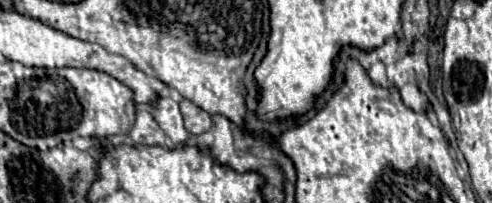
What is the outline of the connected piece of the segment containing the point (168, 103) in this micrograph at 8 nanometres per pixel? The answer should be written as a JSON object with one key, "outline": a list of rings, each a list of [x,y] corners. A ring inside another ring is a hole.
{"outline":[[[160,97],[156,107],[152,109],[152,115],[160,129],[172,139],[174,145],[184,145],[188,139],[188,131],[184,129],[182,123],[182,113],[178,109],[178,103],[172,101],[170,97]]]}

